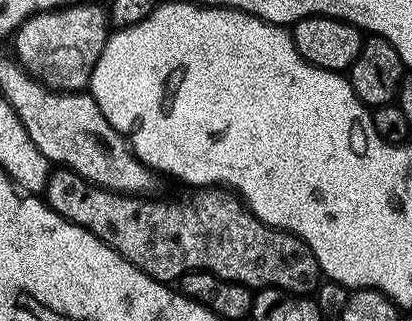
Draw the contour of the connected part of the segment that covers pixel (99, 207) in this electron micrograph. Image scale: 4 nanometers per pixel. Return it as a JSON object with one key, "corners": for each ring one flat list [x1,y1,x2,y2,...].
{"corners":[[55,169,44,191,46,205,52,207,64,220,92,232,108,248,112,248,128,264,140,268,157,282,177,283,182,275,193,270,207,270,229,282,238,282,251,288,286,290,289,294,313,295,318,286,320,271,313,252,295,234,276,230,264,224,251,212,250,207,237,194,226,188,198,188,187,198,175,202,161,202,155,196,117,194,115,190,102,190,92,186,76,172]]}

